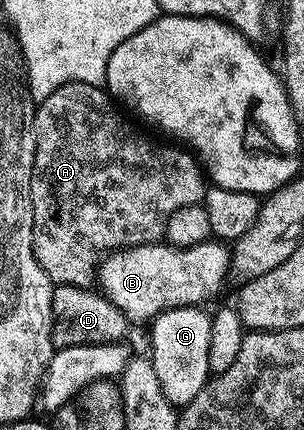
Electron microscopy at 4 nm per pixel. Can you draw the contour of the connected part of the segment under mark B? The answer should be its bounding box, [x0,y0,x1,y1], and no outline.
[98,239,232,323]

